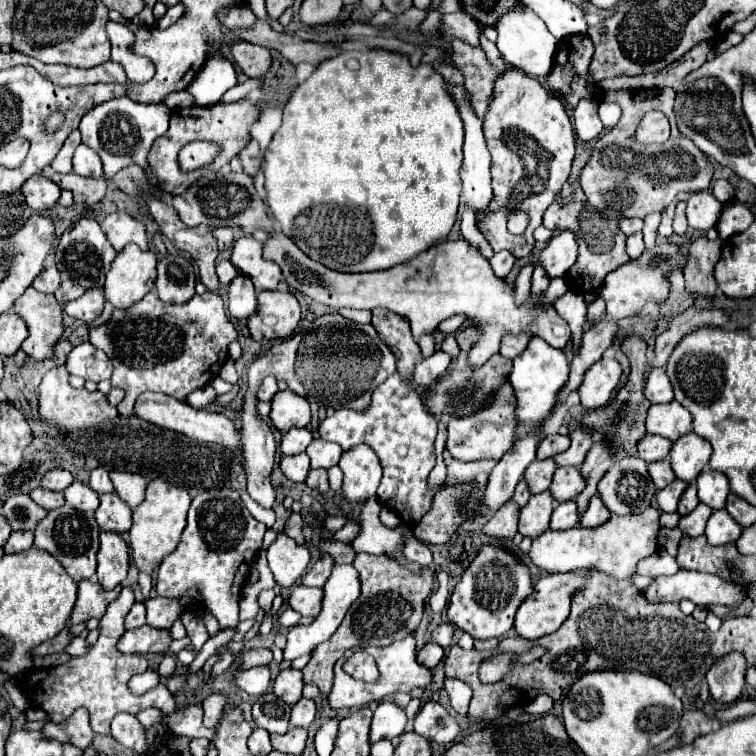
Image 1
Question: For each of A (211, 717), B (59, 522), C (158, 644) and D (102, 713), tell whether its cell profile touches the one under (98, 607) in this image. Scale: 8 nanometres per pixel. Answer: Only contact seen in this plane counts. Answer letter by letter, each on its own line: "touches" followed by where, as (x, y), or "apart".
A: apart
B: touches (86, 578)
C: apart
D: touches (110, 602)

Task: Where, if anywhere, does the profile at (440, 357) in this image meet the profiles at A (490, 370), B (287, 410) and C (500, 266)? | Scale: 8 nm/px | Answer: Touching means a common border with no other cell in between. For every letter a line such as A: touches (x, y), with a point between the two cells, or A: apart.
A: touches (441, 376)
B: apart
C: apart

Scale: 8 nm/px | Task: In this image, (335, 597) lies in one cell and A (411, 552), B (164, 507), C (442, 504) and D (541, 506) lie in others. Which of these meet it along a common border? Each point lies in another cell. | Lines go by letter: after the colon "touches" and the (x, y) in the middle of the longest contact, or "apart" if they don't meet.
A: apart
B: apart
C: apart
D: apart

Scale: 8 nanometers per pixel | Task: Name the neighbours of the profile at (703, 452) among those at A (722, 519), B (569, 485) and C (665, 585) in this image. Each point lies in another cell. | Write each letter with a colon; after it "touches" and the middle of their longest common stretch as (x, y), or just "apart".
A: apart
B: apart
C: apart

